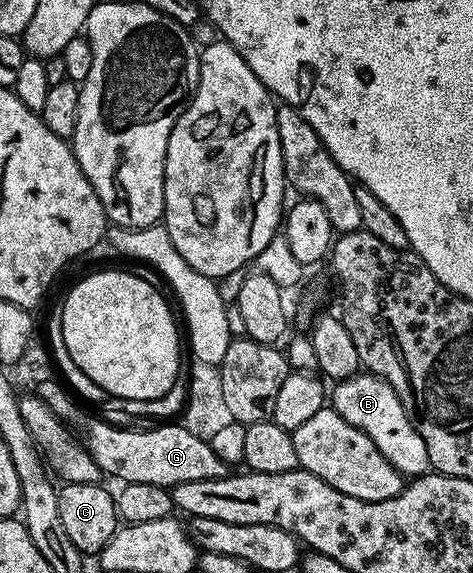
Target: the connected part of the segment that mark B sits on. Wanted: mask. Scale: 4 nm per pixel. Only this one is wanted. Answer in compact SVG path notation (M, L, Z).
M358 373L336 380L331 387L331 406L347 425L355 425L355 429L367 433L367 437L375 441L375 449L379 449L403 477L420 477L430 470L423 437L419 437L415 425L407 417L407 409L403 409L403 401L399 401L395 389L381 376Z

